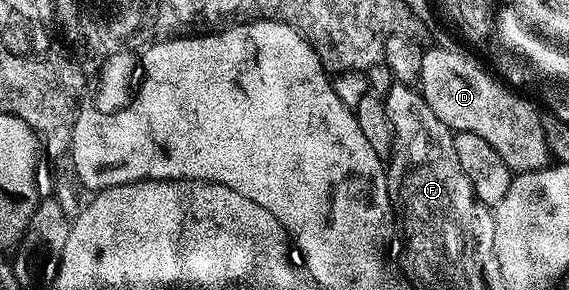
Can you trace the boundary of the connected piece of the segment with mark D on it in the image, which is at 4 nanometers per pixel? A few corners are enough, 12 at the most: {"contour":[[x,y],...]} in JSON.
{"contour":[[425,50],[419,92],[510,171],[543,170],[542,115],[453,50]]}

